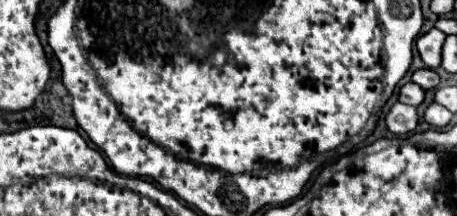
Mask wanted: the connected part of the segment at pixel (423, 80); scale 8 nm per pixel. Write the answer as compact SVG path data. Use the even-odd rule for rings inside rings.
M420 69L420 71L416 71L414 75L412 75L412 81L414 83L418 83L422 89L434 89L434 87L438 87L438 83L440 83L440 77L438 77L438 73L436 71L432 71L432 69Z

